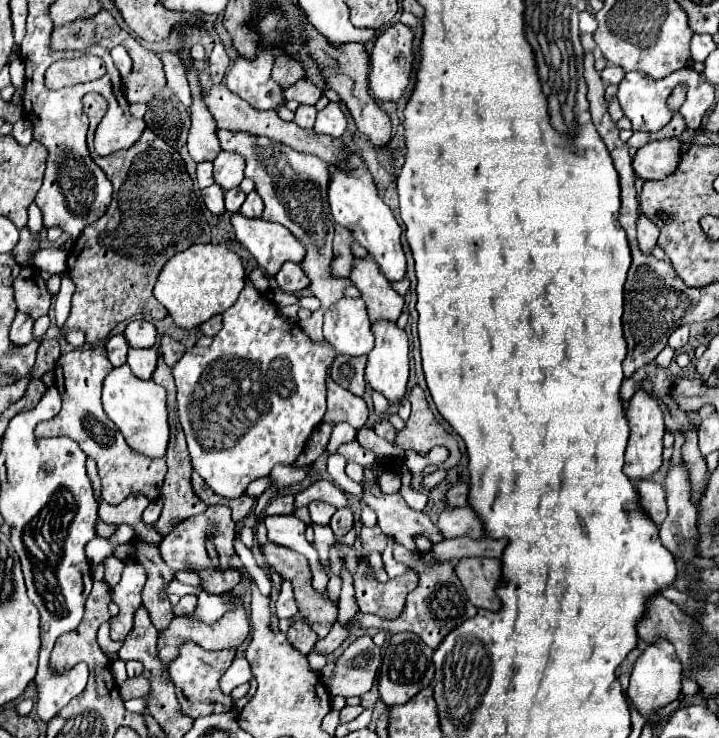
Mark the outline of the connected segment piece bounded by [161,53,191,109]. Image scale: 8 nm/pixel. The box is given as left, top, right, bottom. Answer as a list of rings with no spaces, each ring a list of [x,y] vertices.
[[[161,53],[161,61],[165,67],[169,89],[173,89],[177,93],[177,97],[181,99],[181,103],[189,109],[191,107],[191,91],[189,91],[185,69],[183,69],[179,57],[173,53]]]

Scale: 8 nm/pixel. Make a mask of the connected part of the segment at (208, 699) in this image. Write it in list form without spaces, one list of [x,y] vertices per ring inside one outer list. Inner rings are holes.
[[[185,641],[181,647],[179,647],[179,655],[171,661],[169,665],[169,673],[171,673],[171,679],[175,683],[175,689],[177,689],[177,695],[181,695],[185,703],[179,703],[181,705],[181,713],[191,717],[191,719],[197,719],[201,715],[211,715],[211,713],[227,713],[233,709],[233,699],[225,693],[221,693],[221,687],[219,687],[219,679],[223,677],[223,673],[229,669],[233,657],[235,657],[235,651],[237,649],[227,649],[227,651],[203,651],[199,645],[195,645],[193,641]]]

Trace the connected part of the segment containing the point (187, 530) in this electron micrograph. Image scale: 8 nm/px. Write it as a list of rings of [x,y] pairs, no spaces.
[[[211,505],[205,513],[195,515],[191,519],[185,519],[181,525],[177,525],[163,541],[159,543],[161,557],[171,569],[189,569],[189,567],[199,567],[199,565],[209,565],[211,559],[205,551],[205,541],[211,537],[213,545],[219,549],[219,561],[221,567],[229,567],[229,557],[235,553],[233,549],[233,539],[235,539],[235,523],[231,519],[231,509],[225,505]]]

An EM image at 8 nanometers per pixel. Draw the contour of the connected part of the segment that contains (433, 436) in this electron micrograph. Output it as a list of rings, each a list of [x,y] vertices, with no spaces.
[[[415,385],[409,393],[409,401],[413,405],[411,417],[405,421],[405,427],[401,431],[397,431],[397,439],[395,445],[401,447],[403,451],[411,449],[419,455],[427,455],[431,451],[431,447],[435,445],[443,445],[449,449],[449,457],[445,463],[441,465],[427,465],[425,473],[433,473],[441,467],[451,469],[461,461],[461,451],[457,447],[457,441],[451,433],[445,431],[445,427],[435,419],[435,415],[429,409],[429,403],[425,399],[425,393],[419,385]]]

